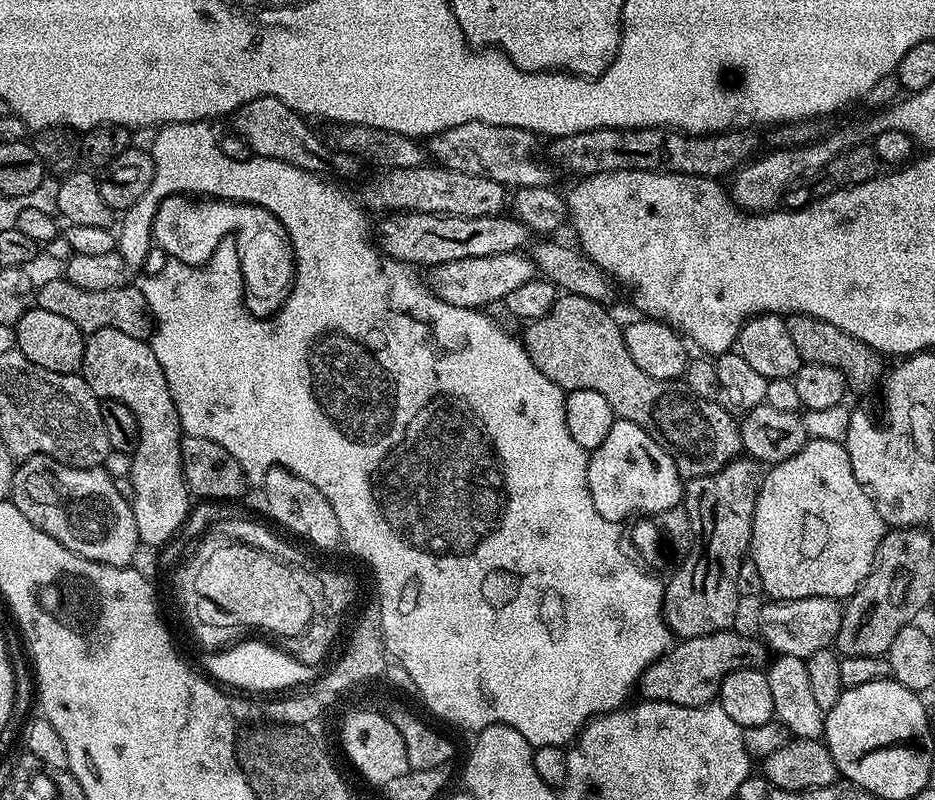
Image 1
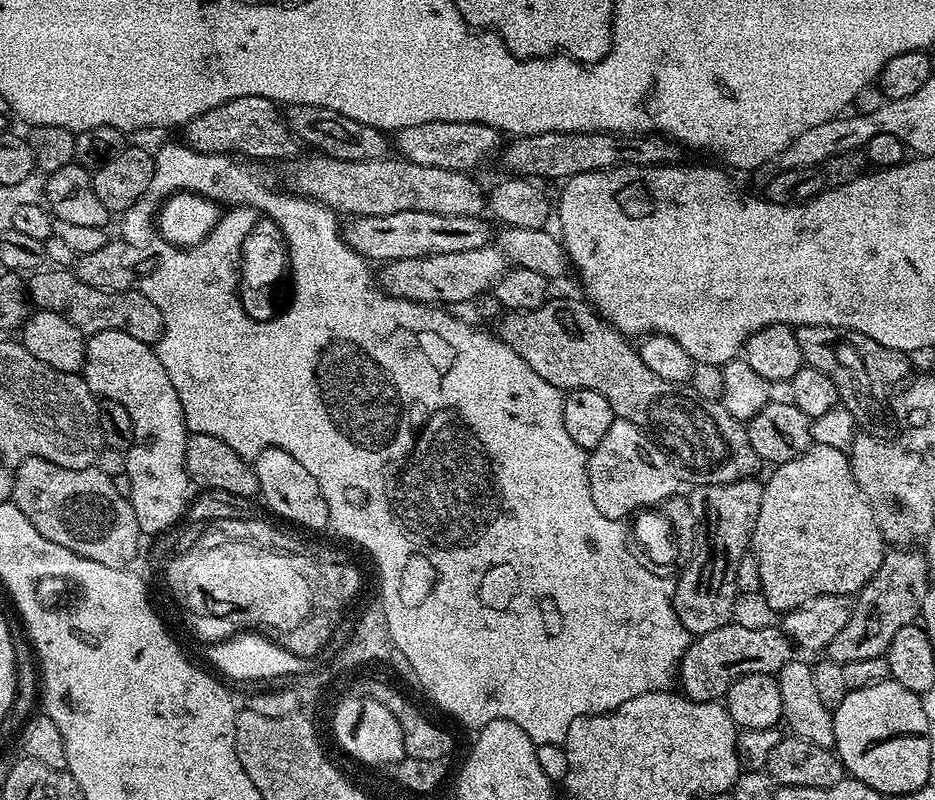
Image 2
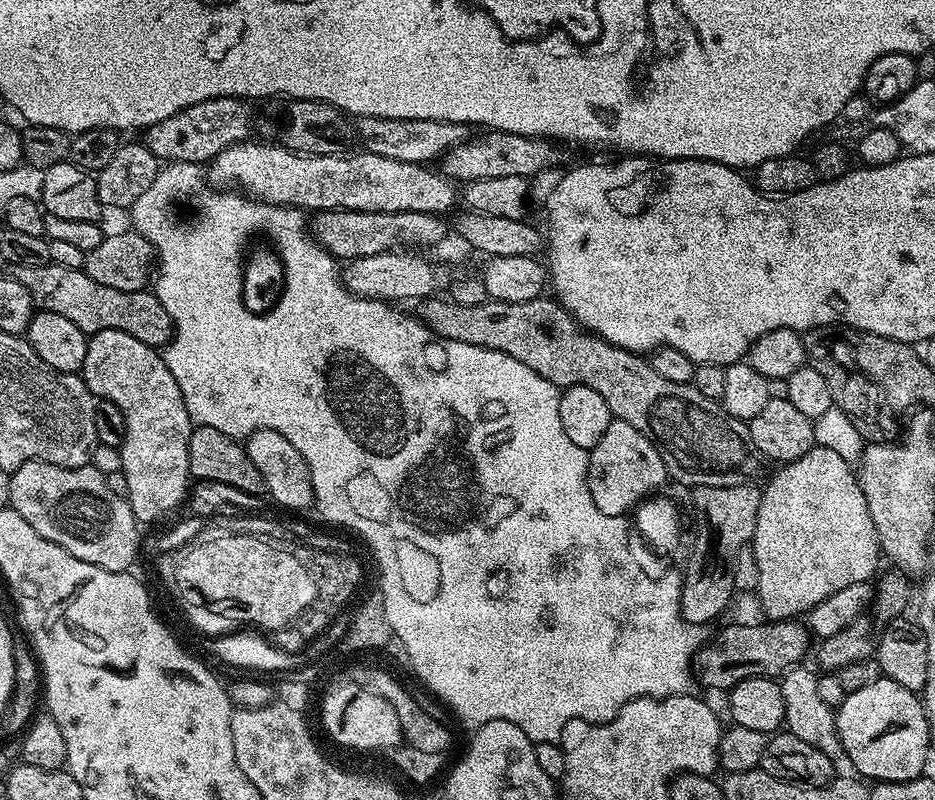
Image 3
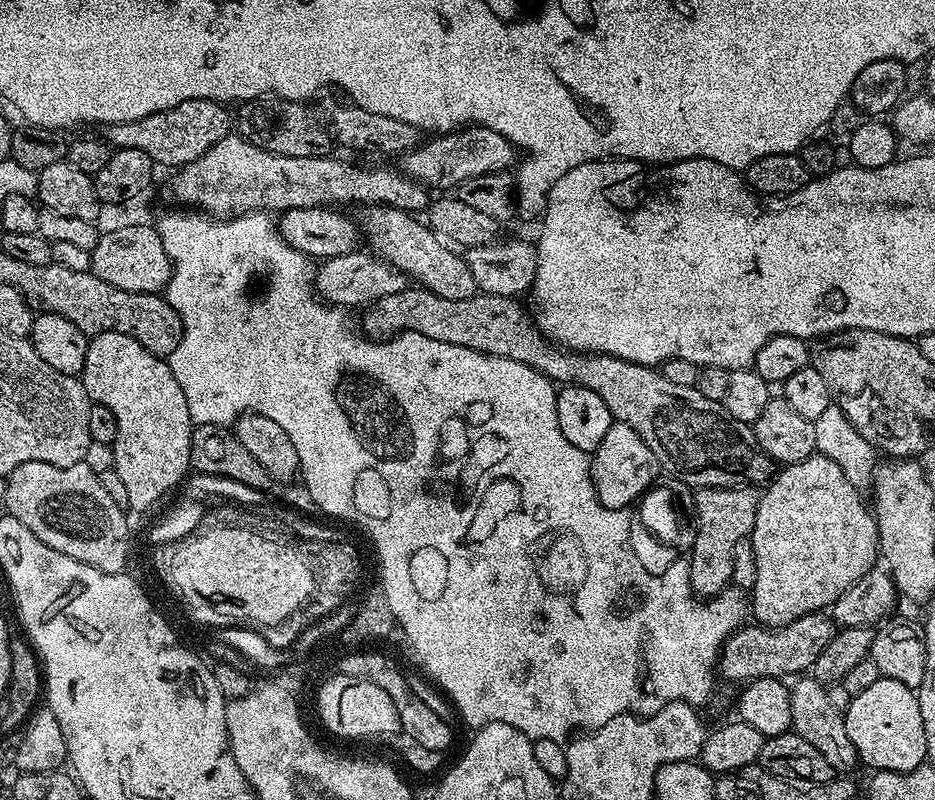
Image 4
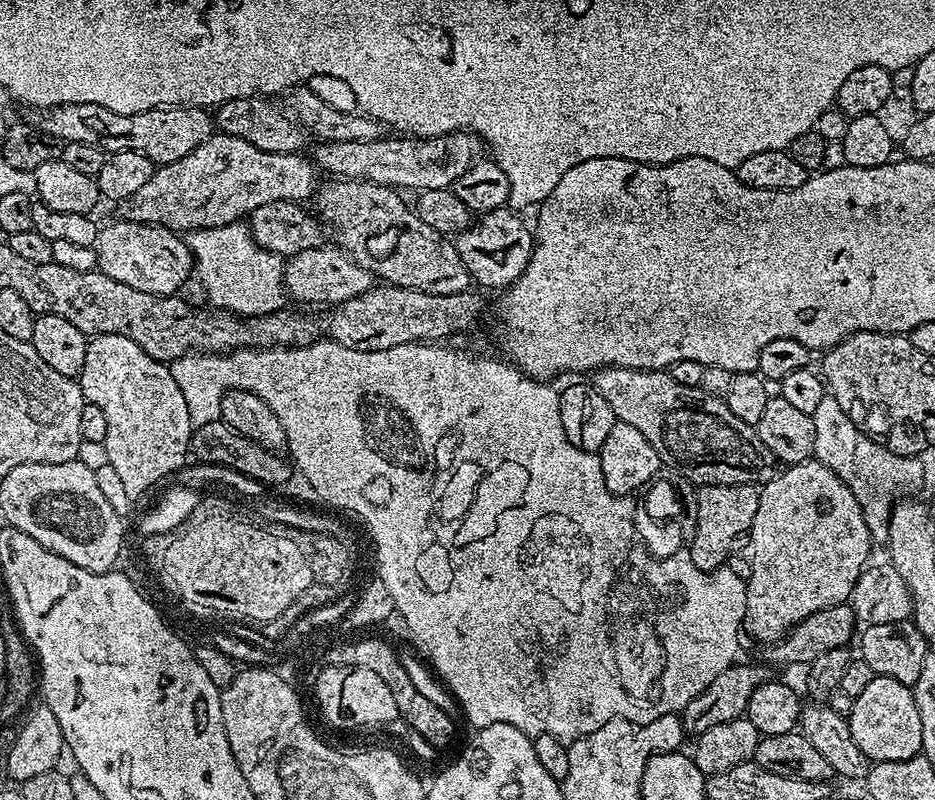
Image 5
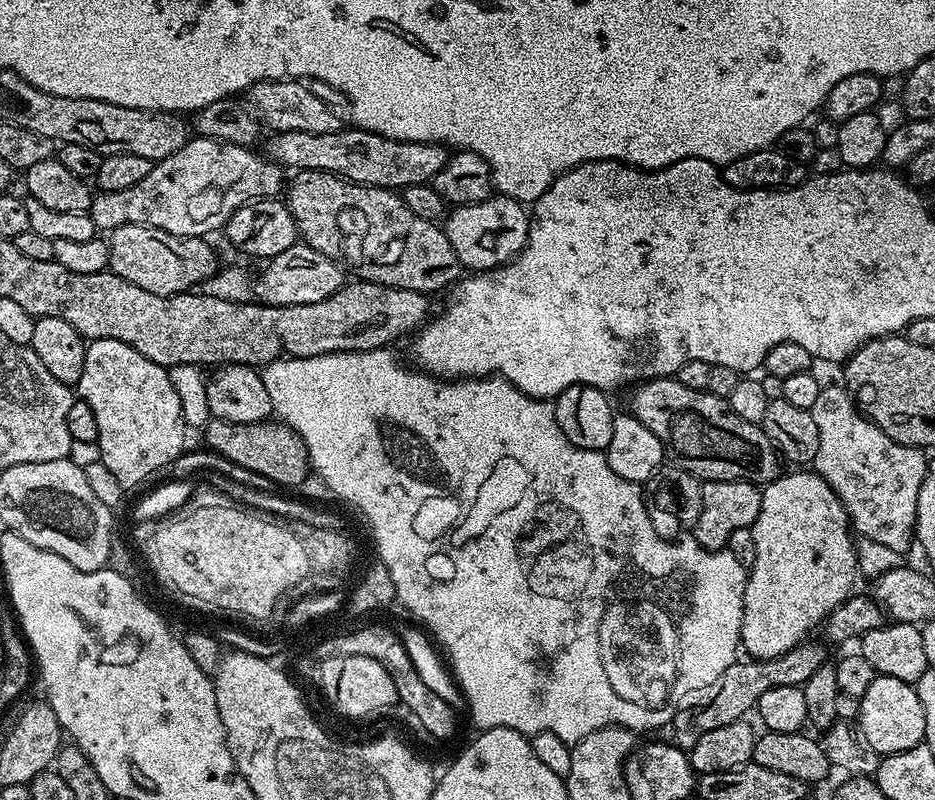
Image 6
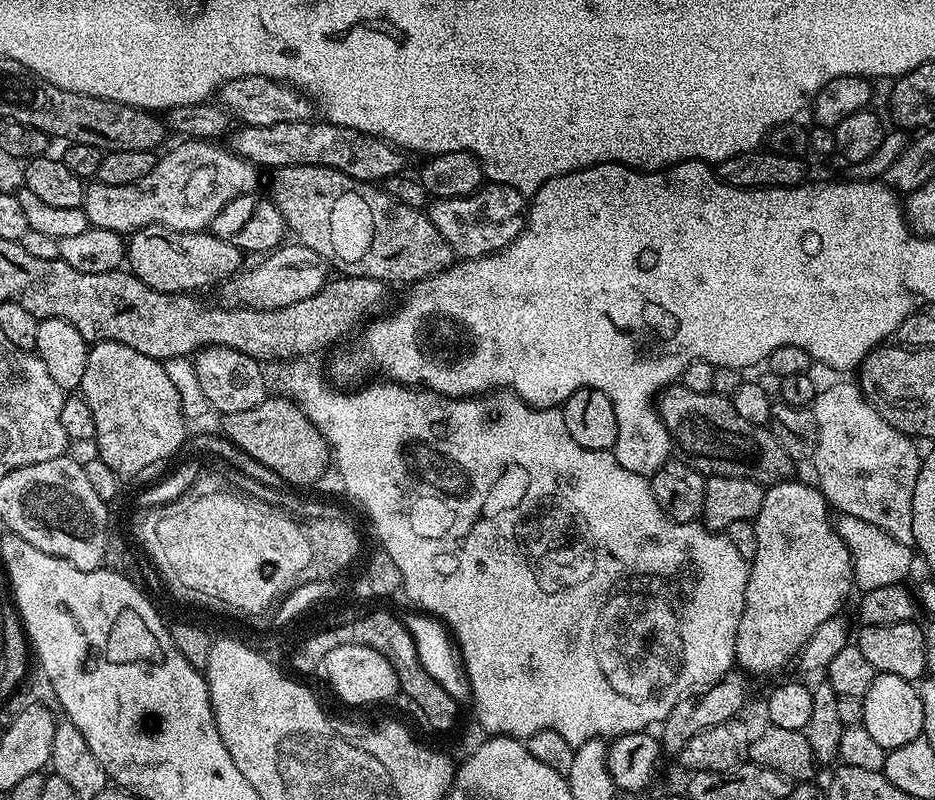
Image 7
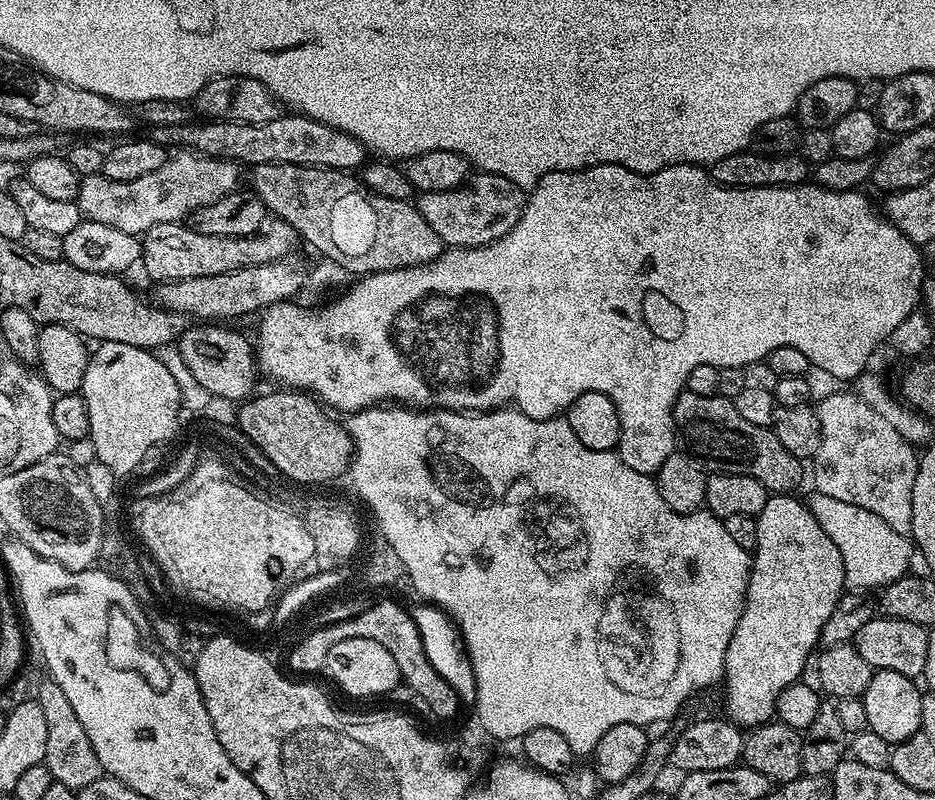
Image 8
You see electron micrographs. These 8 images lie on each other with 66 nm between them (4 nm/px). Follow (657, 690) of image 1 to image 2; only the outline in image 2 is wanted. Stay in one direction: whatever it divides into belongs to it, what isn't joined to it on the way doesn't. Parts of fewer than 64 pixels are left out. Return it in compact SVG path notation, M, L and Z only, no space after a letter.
M729 622L718 626L718 630L710 630L706 634L695 637L684 651L678 669L678 688L683 695L694 702L719 701L727 696L728 687L735 680L746 674L770 674L776 676L788 663L794 659L794 645L788 635L779 627L776 628L751 628L748 624Z

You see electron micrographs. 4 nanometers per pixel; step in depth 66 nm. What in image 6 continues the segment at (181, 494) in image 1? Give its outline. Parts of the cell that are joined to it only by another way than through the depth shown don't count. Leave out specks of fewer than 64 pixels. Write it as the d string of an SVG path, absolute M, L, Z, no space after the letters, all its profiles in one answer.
M91 341L86 350L86 362L82 366L82 378L74 388L79 399L84 400L86 406L90 406L90 410L94 410L94 418L98 421L96 443L100 445L100 463L106 466L106 470L110 470L110 474L114 474L114 478L118 478L118 482L126 490L138 487L155 472L164 472L186 451L186 425L182 414L182 402L178 402L178 394L170 382L168 369L150 362L150 358L126 346L126 342Z

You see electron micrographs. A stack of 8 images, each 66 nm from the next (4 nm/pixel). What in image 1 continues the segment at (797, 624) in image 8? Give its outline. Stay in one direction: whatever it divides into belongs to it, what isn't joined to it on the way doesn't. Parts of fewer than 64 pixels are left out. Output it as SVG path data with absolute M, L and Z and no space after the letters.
M809 439L798 454L786 458L786 462L771 465L763 473L760 481L760 493L754 506L750 559L754 562L754 566L758 566L758 574L762 578L764 591L772 600L797 600L798 598L814 598L817 596L818 598L843 601L856 593L858 586L864 584L864 579L870 574L873 566L876 565L876 557L880 555L880 543L885 531L885 522L878 514L871 496L860 485L858 478L854 478L854 470L850 470L850 454L844 449L843 443Z

